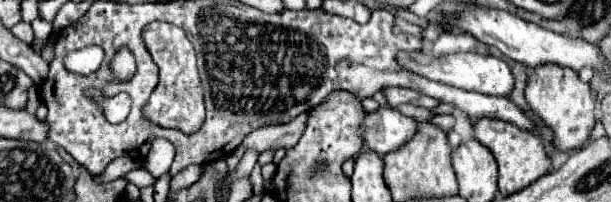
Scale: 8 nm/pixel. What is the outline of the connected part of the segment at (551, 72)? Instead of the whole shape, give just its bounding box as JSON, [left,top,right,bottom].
[525,64,595,152]

